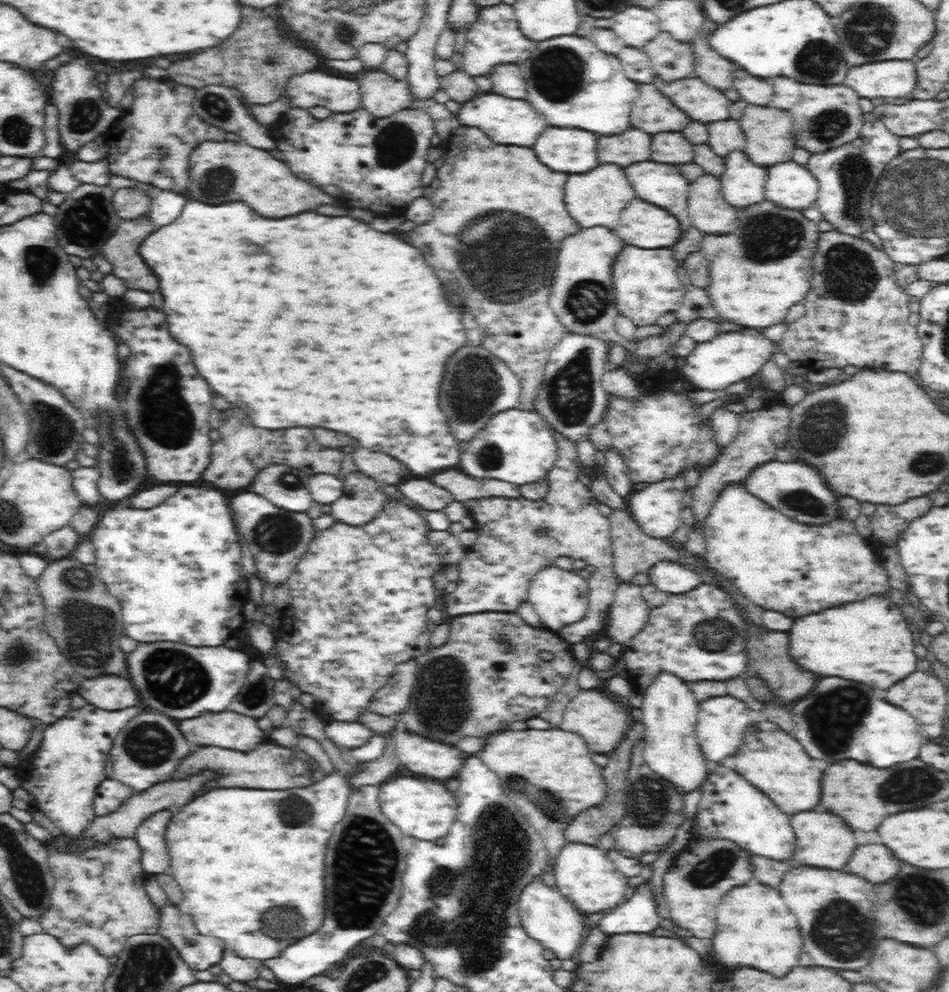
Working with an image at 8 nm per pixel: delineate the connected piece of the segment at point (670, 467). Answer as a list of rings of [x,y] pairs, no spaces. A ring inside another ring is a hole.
[[[669,384],[667,385],[668,389],[665,390],[663,393],[661,392],[648,394],[644,396],[644,398],[639,403],[624,401],[618,397],[611,397],[611,401],[609,402],[609,407],[606,411],[606,414],[604,415],[603,421],[601,423],[598,423],[593,428],[591,440],[593,440],[593,445],[595,446],[595,448],[603,450],[604,448],[607,448],[609,445],[615,446],[615,448],[617,448],[622,453],[625,462],[627,462],[629,468],[628,474],[630,475],[630,478],[632,479],[633,483],[658,482],[660,480],[664,480],[665,478],[674,477],[676,474],[678,474],[678,472],[682,471],[684,468],[691,468],[695,465],[706,465],[708,467],[710,466],[710,462],[714,461],[718,457],[716,456],[716,447],[714,447],[714,443],[712,443],[712,431],[709,430],[708,426],[701,424],[701,417],[698,412],[698,408],[694,407],[686,397],[686,393],[693,389],[687,390],[686,392],[684,392],[684,394],[676,395],[669,390]]]

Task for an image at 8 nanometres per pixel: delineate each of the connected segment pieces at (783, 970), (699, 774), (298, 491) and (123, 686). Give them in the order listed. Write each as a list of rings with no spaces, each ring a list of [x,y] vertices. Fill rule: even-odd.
[[[755,881],[747,884],[736,886],[719,901],[714,954],[724,964],[748,964],[774,976],[786,976],[798,966],[798,956],[802,952],[802,936],[796,916],[788,910],[778,890]]]
[[[661,676],[644,692],[641,706],[644,762],[656,776],[670,782],[678,794],[700,790],[711,766],[704,758],[695,735],[699,704],[688,688],[689,685],[674,676]]]
[[[274,464],[274,466],[262,468],[248,490],[267,498],[278,508],[283,508],[288,512],[304,513],[310,510],[310,506],[315,501],[307,489],[307,478],[304,472],[296,468]]]
[[[112,674],[84,678],[80,682],[77,694],[84,697],[88,703],[109,711],[138,706],[138,696],[130,680]]]

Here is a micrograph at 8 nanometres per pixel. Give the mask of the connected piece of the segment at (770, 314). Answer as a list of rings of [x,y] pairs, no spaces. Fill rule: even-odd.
[[[766,201],[739,214],[740,226],[734,234],[704,236],[700,242],[710,262],[710,284],[705,294],[723,319],[746,329],[761,330],[784,323],[787,310],[802,302],[808,292],[811,253],[819,228],[802,213],[784,211]]]

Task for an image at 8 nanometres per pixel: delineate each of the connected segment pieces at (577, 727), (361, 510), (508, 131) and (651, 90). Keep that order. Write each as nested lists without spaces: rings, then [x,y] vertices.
[[[596,689],[579,690],[578,694],[568,703],[559,728],[578,734],[591,753],[604,755],[620,744],[631,723],[629,710],[620,702],[613,700],[608,693],[601,693]]]
[[[356,471],[344,481],[344,494],[331,504],[336,522],[352,527],[366,526],[386,506],[380,483]]]
[[[491,92],[481,93],[465,102],[457,114],[462,125],[478,128],[494,142],[510,146],[534,146],[548,126],[526,99],[516,100]]]
[[[652,84],[640,86],[640,98],[632,108],[632,128],[658,134],[680,132],[686,124],[690,124],[688,116],[684,116],[684,112],[680,112]]]

